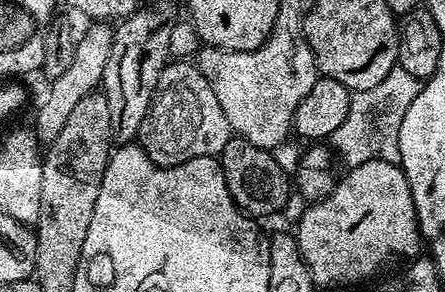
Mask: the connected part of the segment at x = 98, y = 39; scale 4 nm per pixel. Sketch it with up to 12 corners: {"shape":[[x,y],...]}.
{"shape":[[113,28],[76,39],[74,65],[51,80],[34,134],[47,145],[74,105],[103,84]]}

